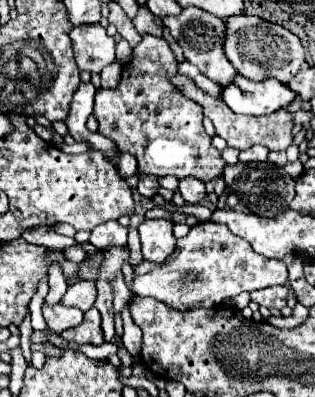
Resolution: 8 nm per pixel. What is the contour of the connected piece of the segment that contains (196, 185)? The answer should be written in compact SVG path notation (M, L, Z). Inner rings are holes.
M180 179L178 189L186 203L200 203L206 197L206 187L200 179Z

